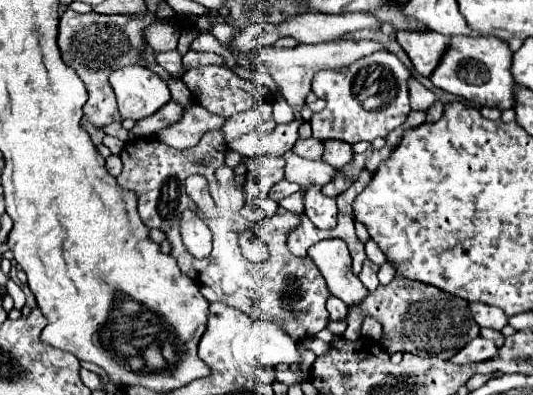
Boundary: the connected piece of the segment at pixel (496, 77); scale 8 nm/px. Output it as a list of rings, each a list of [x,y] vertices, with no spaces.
[[[453,35],[439,65],[429,75],[431,83],[447,93],[467,99],[477,107],[495,107],[499,111],[513,107],[513,75],[509,75],[509,49],[507,41],[497,37],[467,37]]]

